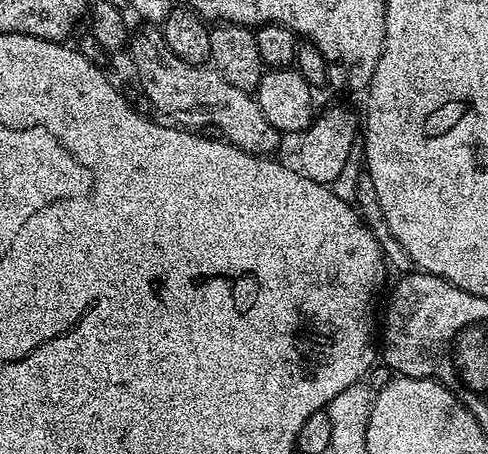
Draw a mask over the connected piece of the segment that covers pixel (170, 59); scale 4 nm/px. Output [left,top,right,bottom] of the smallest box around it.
[127,25,281,154]

